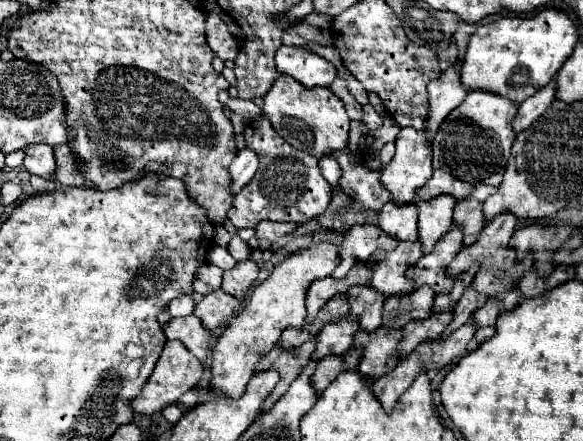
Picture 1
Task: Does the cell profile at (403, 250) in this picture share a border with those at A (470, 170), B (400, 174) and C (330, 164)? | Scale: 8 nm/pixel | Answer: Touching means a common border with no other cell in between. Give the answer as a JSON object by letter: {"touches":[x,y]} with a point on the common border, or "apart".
{"A":"apart","B":"apart","C":"apart"}

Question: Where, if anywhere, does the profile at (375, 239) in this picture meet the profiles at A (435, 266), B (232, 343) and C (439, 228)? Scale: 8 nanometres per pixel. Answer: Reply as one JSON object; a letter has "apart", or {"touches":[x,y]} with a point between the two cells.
{"A":"apart","B":{"touches":[338,261]},"C":"apart"}

